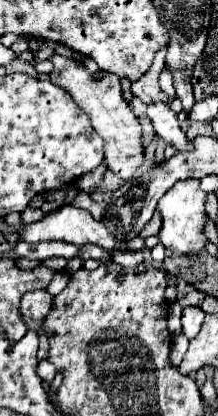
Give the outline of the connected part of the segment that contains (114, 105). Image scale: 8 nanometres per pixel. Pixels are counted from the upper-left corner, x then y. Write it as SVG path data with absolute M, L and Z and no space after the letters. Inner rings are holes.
M54 53L50 57L50 61L54 63L54 69L50 73L50 81L62 89L66 89L72 99L80 105L80 109L90 117L94 131L104 139L104 163L110 171L114 171L120 179L128 181L134 171L142 165L142 127L138 123L138 117L128 109L124 97L122 97L122 89L118 85L118 77L106 73L104 77L96 79L96 73L90 73L80 61L74 59L66 59L60 57L58 53Z

